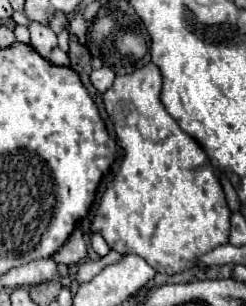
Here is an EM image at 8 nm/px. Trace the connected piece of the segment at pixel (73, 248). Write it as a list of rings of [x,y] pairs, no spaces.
[[[75,229],[71,233],[69,241],[53,255],[53,259],[57,263],[65,263],[65,265],[81,263],[81,261],[85,261],[85,257],[87,257],[87,245],[85,245],[85,239],[83,239],[81,229]]]

